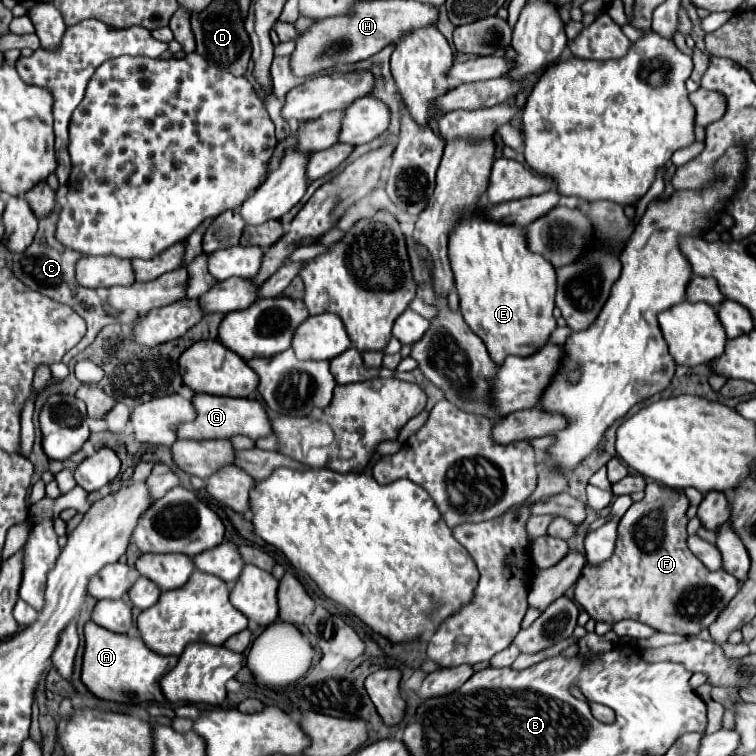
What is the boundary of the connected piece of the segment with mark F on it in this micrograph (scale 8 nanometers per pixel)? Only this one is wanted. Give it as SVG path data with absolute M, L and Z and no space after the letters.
M650 481L646 485L646 497L632 503L628 513L618 525L618 541L610 559L600 565L586 565L574 585L574 601L580 603L588 615L596 621L616 623L620 619L636 619L662 633L678 633L694 637L702 629L708 629L718 615L728 607L732 597L740 591L740 583L726 571L710 571L700 559L696 559L686 547L686 509L690 501L682 491Z

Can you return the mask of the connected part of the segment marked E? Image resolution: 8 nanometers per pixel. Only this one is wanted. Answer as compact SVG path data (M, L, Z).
M476 207L472 213L464 213L460 215L460 219L456 221L452 233L450 233L450 247L448 247L448 255L450 255L450 263L452 263L452 271L454 271L454 281L456 281L456 289L460 295L460 311L464 321L468 323L468 327L484 341L490 357L494 363L500 363L500 359L504 359L504 355L532 355L532 351L536 351L538 347L542 347L548 341L548 335L554 331L556 321L554 321L554 293L556 293L556 271L554 265L540 253L534 253L528 249L528 237L526 237L526 227L520 225L512 225L512 223L498 223L492 219L486 219L486 209Z

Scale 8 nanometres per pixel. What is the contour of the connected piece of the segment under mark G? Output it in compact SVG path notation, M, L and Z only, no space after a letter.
M194 393L192 405L196 409L196 419L190 423L180 423L176 435L180 439L228 439L232 435L246 435L250 439L260 439L270 433L270 419L266 415L264 405L258 399L234 399L234 397L218 397L208 393Z

